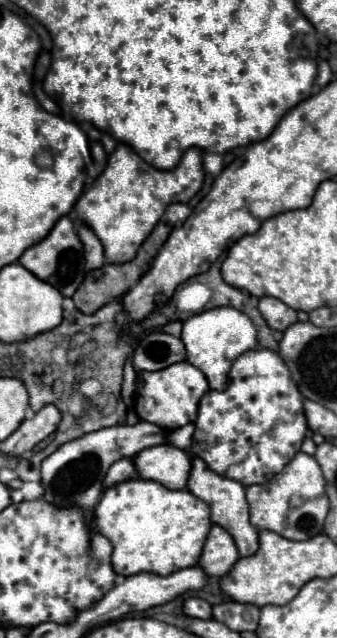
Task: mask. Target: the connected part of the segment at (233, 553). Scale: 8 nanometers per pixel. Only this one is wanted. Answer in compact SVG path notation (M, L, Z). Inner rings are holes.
M212 526L208 540L204 544L204 552L200 556L200 566L206 570L208 576L224 576L230 572L230 568L236 564L240 558L238 548L234 544L234 538L222 528L222 526Z

